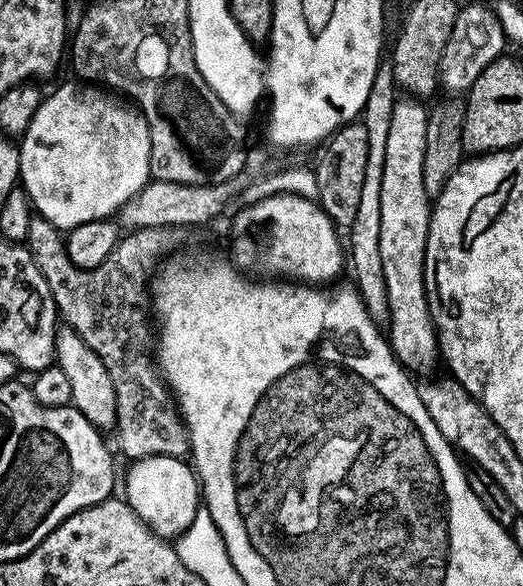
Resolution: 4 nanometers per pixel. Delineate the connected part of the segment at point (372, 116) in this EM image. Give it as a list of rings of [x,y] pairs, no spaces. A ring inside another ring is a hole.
[[[382,65],[376,71],[376,76],[374,77],[374,85],[370,85],[370,97],[366,97],[366,105],[362,112],[362,122],[366,125],[366,133],[370,137],[370,157],[366,157],[366,178],[362,181],[362,197],[358,204],[358,210],[354,216],[354,225],[350,225],[346,228],[346,259],[350,264],[350,271],[352,267],[352,275],[356,280],[354,280],[354,286],[357,291],[359,291],[362,301],[366,305],[366,309],[370,313],[370,317],[373,319],[377,325],[387,324],[388,321],[388,302],[386,301],[386,277],[382,277],[382,252],[378,249],[378,236],[382,233],[382,165],[386,161],[386,136],[390,134],[390,116],[394,113],[394,105],[398,98],[398,88],[396,82],[394,81],[394,73],[392,72],[391,66]]]

